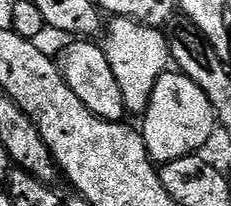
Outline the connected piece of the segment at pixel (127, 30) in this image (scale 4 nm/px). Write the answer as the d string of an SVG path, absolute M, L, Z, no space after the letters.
M127 16L114 17L106 25L106 32L107 41L102 41L101 47L107 55L113 74L116 75L126 111L131 114L143 114L150 104L150 96L159 76L169 68L171 49L168 37L158 27L151 27Z

